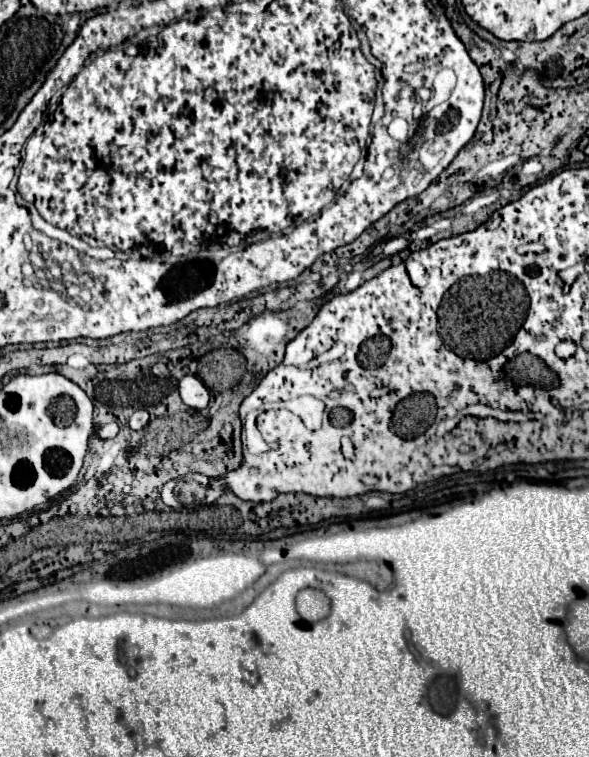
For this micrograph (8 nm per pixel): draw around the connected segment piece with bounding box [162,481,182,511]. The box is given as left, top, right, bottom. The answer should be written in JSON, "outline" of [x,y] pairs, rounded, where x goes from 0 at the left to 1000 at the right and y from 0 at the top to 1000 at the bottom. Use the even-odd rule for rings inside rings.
{"outline":[[[285,635],[282,641],[278,641],[278,646],[275,646],[275,662],[285,667],[285,670],[292,670],[292,672],[309,672],[309,667],[306,667],[306,662],[295,662],[295,635]]]}

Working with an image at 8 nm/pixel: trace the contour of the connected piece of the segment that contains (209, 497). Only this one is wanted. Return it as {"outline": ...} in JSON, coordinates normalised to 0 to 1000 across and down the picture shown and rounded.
{"outline":[[[328,625],[326,633],[336,635],[336,638],[343,638],[350,643],[350,659],[346,659],[350,667],[363,666],[367,659],[377,654],[377,635],[353,633],[353,630],[340,625]]]}

